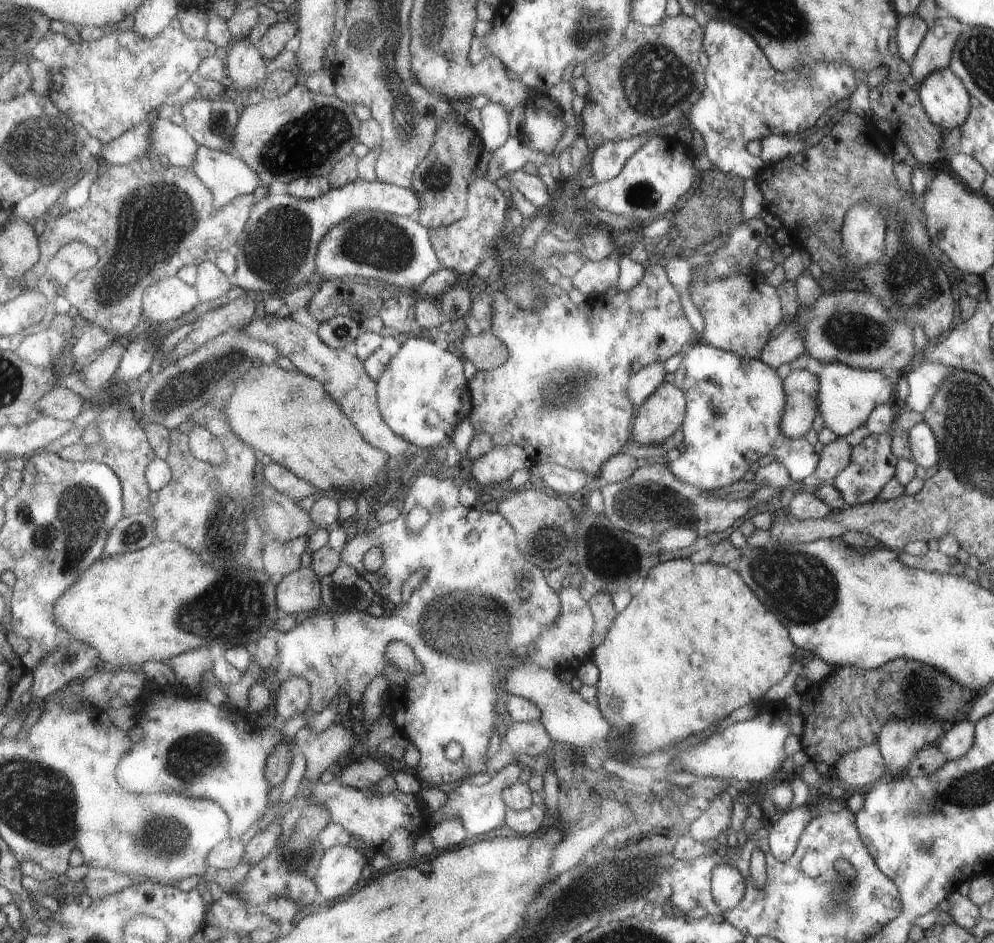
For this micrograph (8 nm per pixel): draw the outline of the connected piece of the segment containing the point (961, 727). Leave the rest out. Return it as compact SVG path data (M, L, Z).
M969 720L953 722L935 740L935 748L945 756L946 760L952 760L963 756L971 749L974 738L974 723Z

